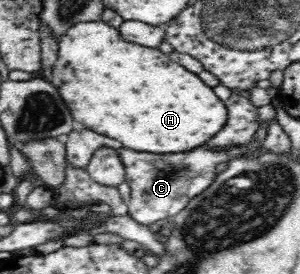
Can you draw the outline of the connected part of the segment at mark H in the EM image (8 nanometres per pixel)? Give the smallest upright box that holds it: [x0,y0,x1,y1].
[51,21,226,153]

